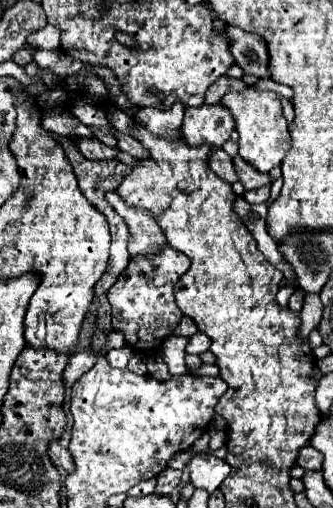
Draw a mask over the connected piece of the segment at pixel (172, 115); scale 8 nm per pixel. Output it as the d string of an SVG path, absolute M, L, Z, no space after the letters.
M173 104L171 110L155 110L155 108L141 108L135 118L143 124L143 128L147 128L151 134L155 132L157 136L175 140L177 136L181 136L181 122L183 122L183 112L185 106L181 108L181 104Z

